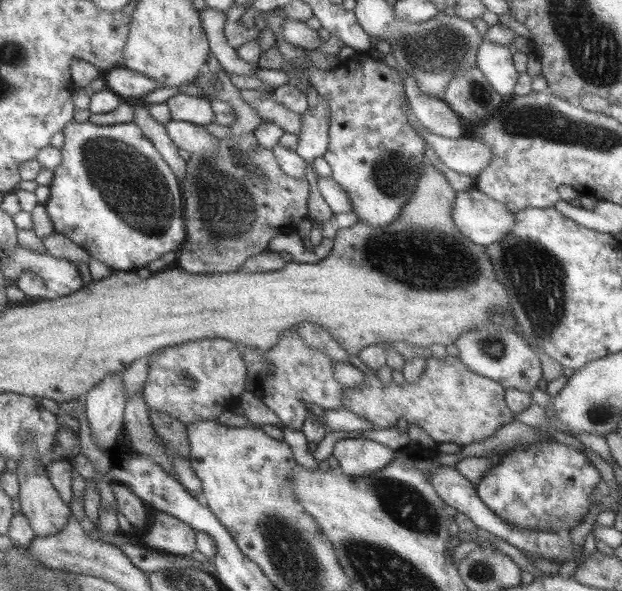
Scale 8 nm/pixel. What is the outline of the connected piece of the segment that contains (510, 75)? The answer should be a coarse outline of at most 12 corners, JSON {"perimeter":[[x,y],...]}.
{"perimeter":[[481,41],[476,68],[504,99],[518,78],[510,48]]}

